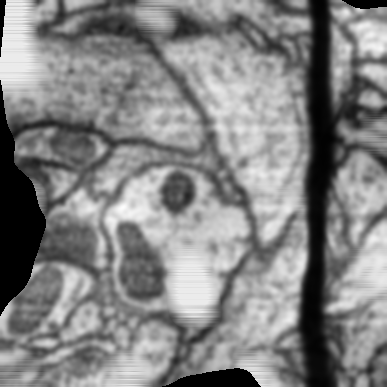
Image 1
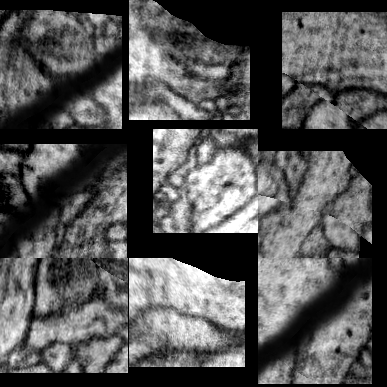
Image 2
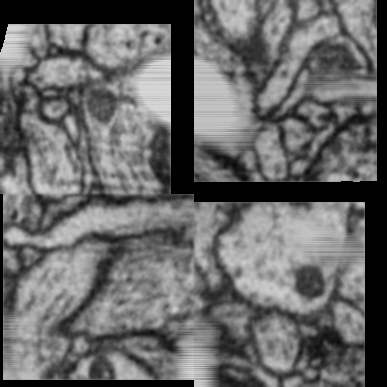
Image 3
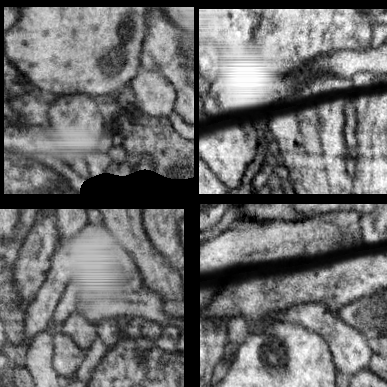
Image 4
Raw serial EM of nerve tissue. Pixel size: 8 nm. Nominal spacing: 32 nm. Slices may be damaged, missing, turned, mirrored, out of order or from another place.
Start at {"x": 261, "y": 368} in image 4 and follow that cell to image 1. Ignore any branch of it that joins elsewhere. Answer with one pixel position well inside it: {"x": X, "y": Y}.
{"x": 174, "y": 244}

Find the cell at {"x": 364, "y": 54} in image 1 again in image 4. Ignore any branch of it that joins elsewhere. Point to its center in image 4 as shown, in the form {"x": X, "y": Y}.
{"x": 231, "y": 26}

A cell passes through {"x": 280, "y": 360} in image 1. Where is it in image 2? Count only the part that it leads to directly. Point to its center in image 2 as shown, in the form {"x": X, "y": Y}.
{"x": 116, "y": 232}

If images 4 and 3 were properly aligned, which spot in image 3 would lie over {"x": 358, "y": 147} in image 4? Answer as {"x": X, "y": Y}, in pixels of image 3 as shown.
{"x": 11, "y": 339}

